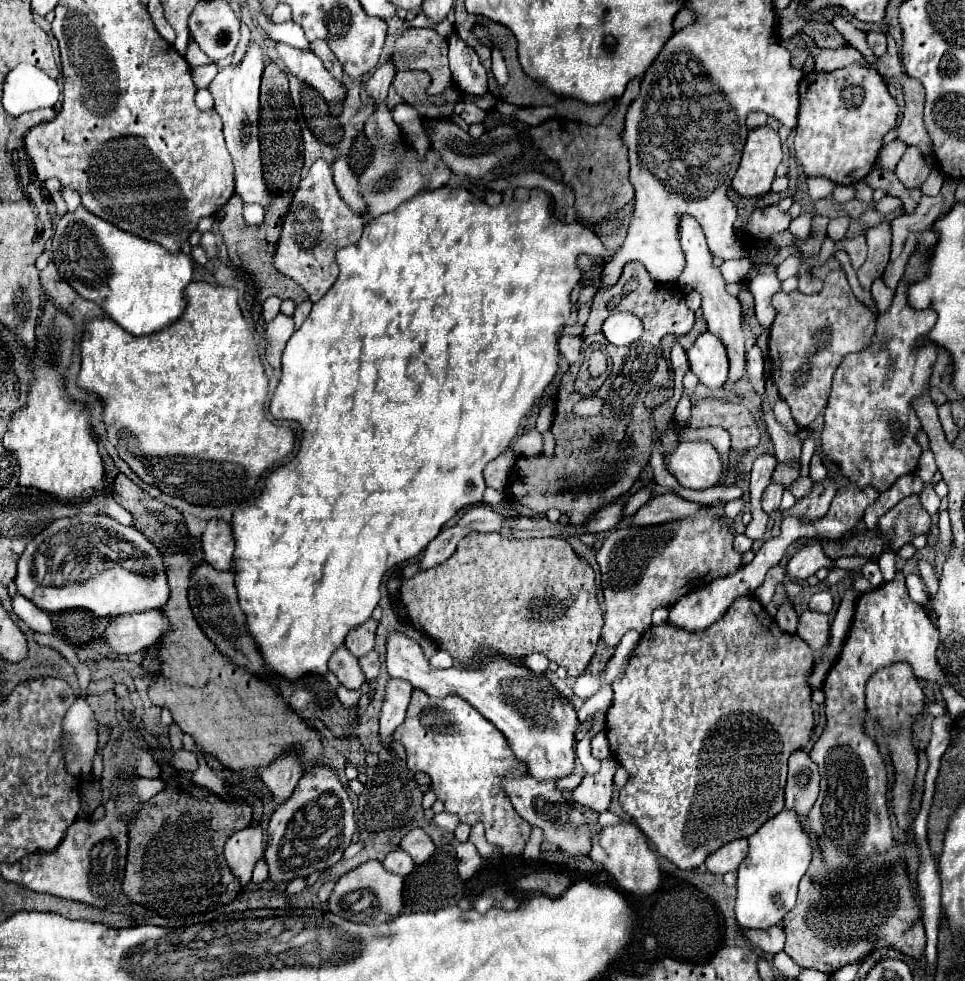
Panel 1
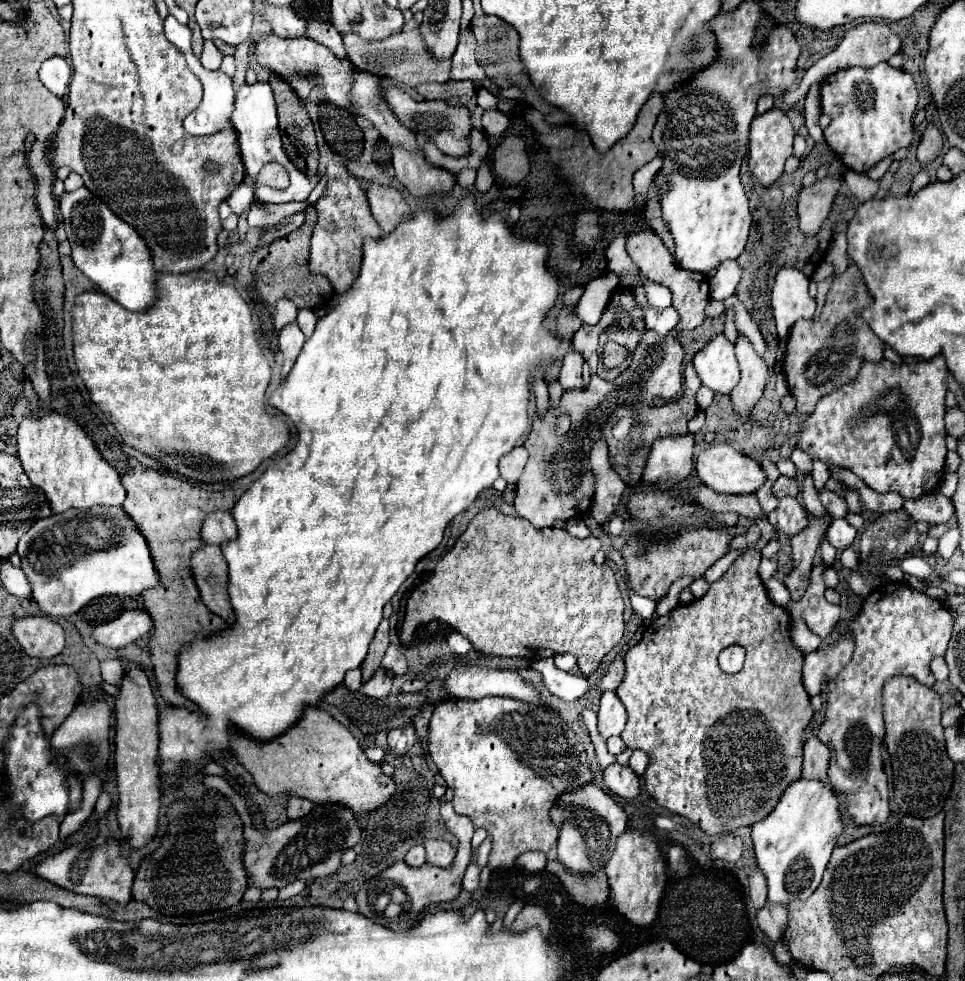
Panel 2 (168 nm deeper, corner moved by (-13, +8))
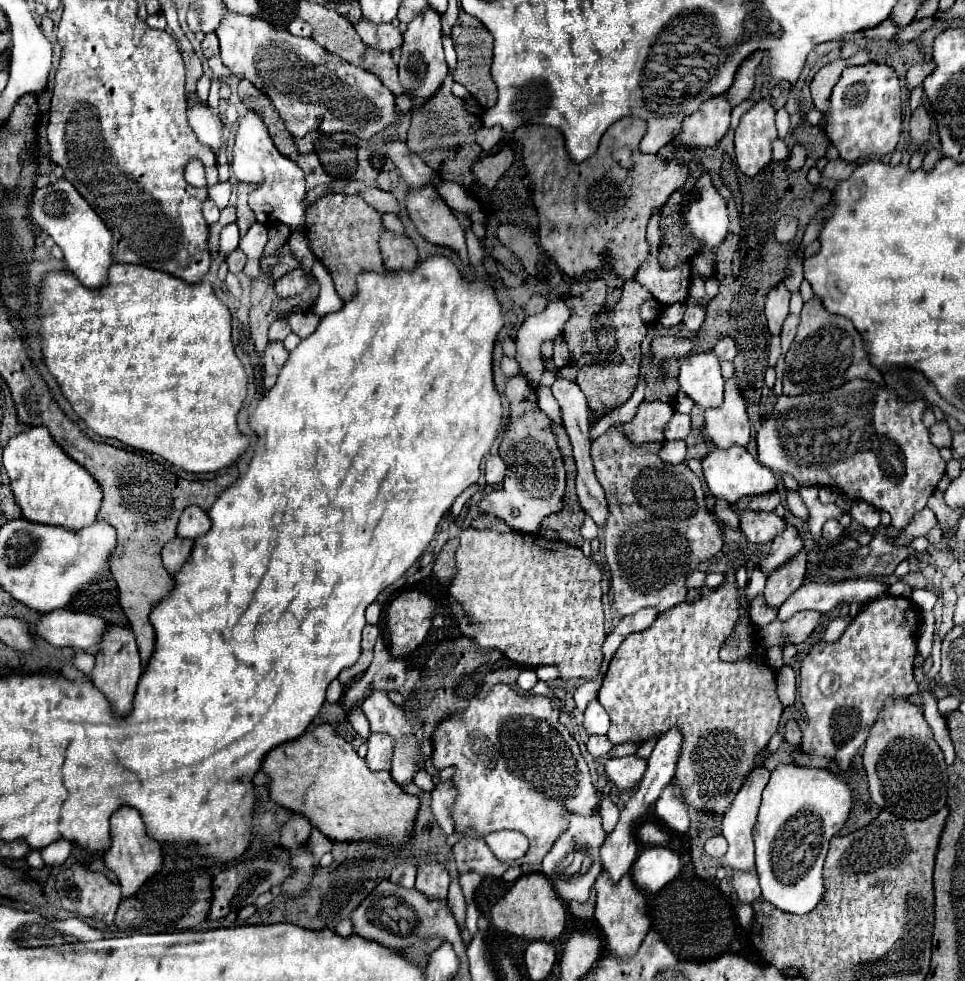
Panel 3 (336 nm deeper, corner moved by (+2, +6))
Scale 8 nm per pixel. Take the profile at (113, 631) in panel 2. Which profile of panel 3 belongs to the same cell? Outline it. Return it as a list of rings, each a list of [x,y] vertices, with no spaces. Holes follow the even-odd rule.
[[[55,610],[51,614],[43,614],[35,632],[53,646],[69,646],[77,652],[87,652],[101,642],[107,626],[109,624],[99,616]]]

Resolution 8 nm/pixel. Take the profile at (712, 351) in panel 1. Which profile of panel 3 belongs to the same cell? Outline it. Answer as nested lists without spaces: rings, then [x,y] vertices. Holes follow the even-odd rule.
[[[713,350],[685,356],[681,362],[679,384],[701,408],[707,410],[719,406],[723,402],[723,376]]]

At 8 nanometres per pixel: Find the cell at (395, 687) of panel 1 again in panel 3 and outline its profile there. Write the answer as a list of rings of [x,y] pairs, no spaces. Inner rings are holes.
[[[371,734],[367,740],[367,766],[371,770],[391,770],[391,754],[393,754],[393,738],[389,734]]]

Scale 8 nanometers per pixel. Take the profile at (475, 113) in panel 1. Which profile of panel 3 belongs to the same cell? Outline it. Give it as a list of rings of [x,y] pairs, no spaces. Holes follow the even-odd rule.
[[[481,126],[477,132],[475,132],[475,140],[477,144],[485,150],[485,152],[491,152],[499,142],[503,142],[505,138],[505,132],[501,126],[493,126],[493,128],[485,128]]]

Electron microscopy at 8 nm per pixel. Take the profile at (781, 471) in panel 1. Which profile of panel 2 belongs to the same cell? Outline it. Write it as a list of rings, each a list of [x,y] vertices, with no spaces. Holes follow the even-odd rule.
[[[780,476],[774,484],[772,484],[772,494],[776,498],[784,498],[784,496],[796,496],[798,494],[798,482],[786,476]]]

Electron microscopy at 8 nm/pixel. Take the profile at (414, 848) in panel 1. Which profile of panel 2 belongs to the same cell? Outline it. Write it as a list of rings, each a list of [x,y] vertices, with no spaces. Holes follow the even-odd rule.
[[[430,840],[424,844],[424,848],[426,848],[426,862],[432,866],[448,868],[456,856],[456,850],[444,840]]]

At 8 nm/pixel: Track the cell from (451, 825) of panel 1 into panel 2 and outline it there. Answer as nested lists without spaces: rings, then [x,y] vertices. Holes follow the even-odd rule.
[[[444,802],[440,808],[440,814],[446,822],[446,828],[450,828],[456,838],[460,840],[460,850],[456,854],[456,860],[450,868],[436,868],[430,864],[424,864],[420,868],[412,868],[406,862],[396,862],[392,864],[382,876],[376,876],[364,884],[364,888],[358,890],[356,902],[358,902],[358,912],[366,918],[372,918],[374,922],[388,926],[388,928],[404,928],[410,930],[422,920],[422,912],[432,904],[432,902],[450,902],[458,898],[462,890],[462,878],[466,872],[466,866],[470,864],[472,848],[470,848],[470,838],[474,834],[474,826],[468,820],[468,816],[460,816],[454,812],[450,802]]]

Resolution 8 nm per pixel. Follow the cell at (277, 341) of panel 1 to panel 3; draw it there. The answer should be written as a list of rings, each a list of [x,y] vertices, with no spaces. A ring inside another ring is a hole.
[[[269,342],[265,354],[263,354],[263,368],[265,368],[265,378],[263,378],[263,384],[265,388],[273,388],[275,386],[275,380],[277,380],[277,374],[279,370],[283,368],[283,364],[287,362],[289,358],[289,352],[285,350],[283,342]]]

